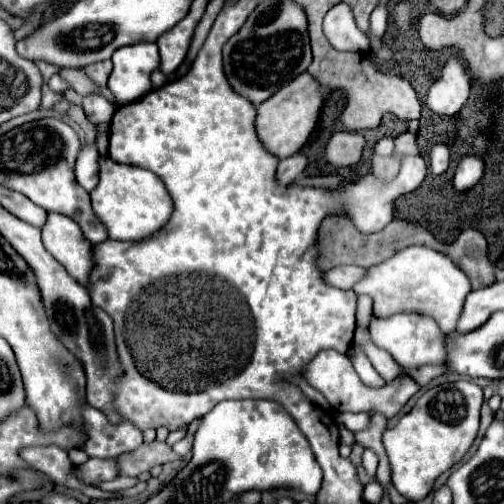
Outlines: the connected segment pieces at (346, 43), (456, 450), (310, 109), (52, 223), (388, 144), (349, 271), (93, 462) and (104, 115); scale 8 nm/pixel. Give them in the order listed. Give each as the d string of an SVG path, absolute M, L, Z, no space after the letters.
M338 3L326 13L322 31L330 45L338 51L370 51L370 39L356 27L352 11L346 3Z
M464 379L444 383L422 393L412 411L384 431L382 445L390 461L394 487L400 495L414 503L422 501L432 491L434 481L466 455L478 433L480 407L482 389L476 383Z
M302 73L300 77L296 77L294 81L284 85L274 97L270 97L262 105L258 105L254 125L256 125L256 135L258 135L260 143L264 145L264 149L270 151L270 155L274 155L276 159L286 159L286 157L298 153L298 149L306 143L308 135L312 133L312 129L316 125L322 103L324 103L324 91L308 73Z
M48 213L46 225L42 227L42 243L78 283L88 283L88 273L92 269L92 243L86 241L74 219L58 213Z
M384 137L380 139L373 149L373 154L394 154L395 151L395 138Z
M338 265L332 267L330 271L324 273L326 285L338 287L338 289L352 289L352 285L364 275L362 267L354 267L354 265Z
M88 459L84 465L74 467L74 475L84 481L86 485L92 485L94 481L110 481L116 479L120 473L120 467L116 459Z
M84 95L82 97L82 105L84 105L84 113L90 119L90 123L98 125L98 123L108 123L114 115L114 105L108 103L104 97L96 95Z

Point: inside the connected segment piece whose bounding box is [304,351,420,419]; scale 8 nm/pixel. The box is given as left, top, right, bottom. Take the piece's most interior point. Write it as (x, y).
(330, 372)

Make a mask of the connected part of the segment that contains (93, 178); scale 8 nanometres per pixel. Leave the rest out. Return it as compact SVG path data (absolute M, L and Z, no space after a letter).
M96 145L92 147L84 147L78 155L78 161L76 161L76 181L86 189L86 191L92 191L98 183L98 149Z

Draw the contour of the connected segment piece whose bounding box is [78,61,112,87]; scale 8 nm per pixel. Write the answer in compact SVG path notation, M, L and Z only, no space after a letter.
M102 61L102 63L94 63L94 65L86 65L86 67L78 67L78 71L84 71L88 75L88 79L98 85L98 87L106 87L108 75L112 71L112 61Z

